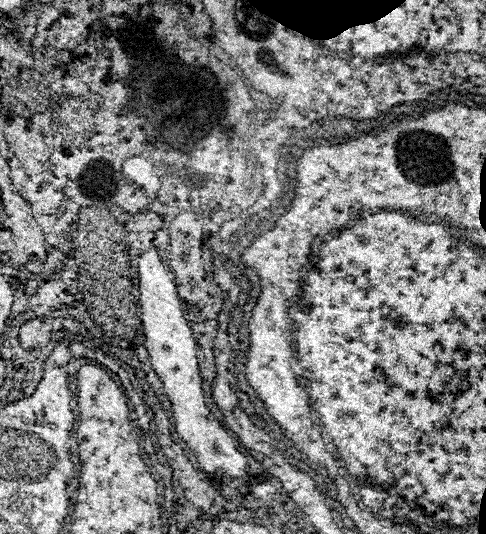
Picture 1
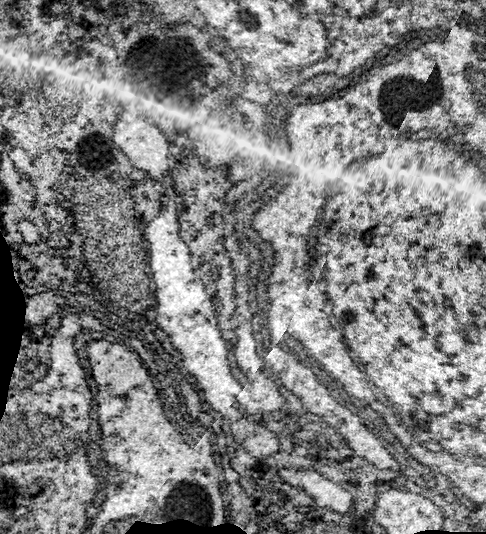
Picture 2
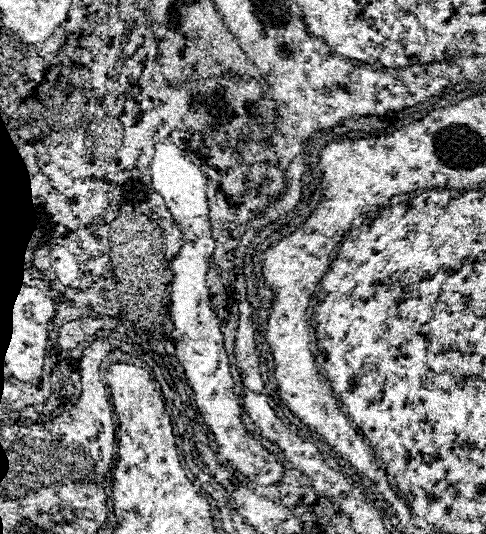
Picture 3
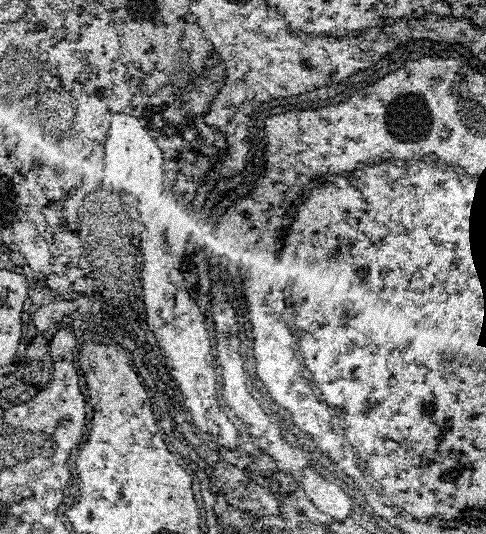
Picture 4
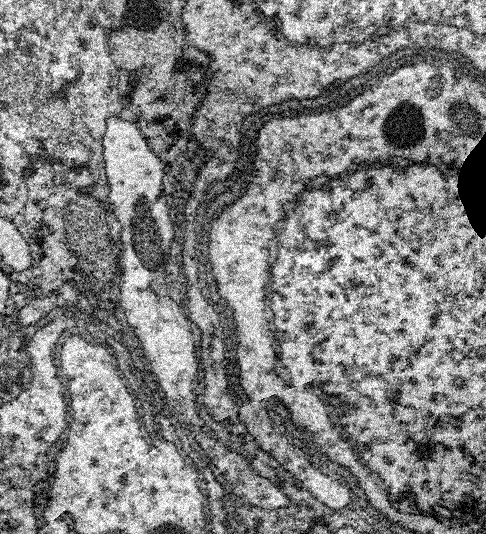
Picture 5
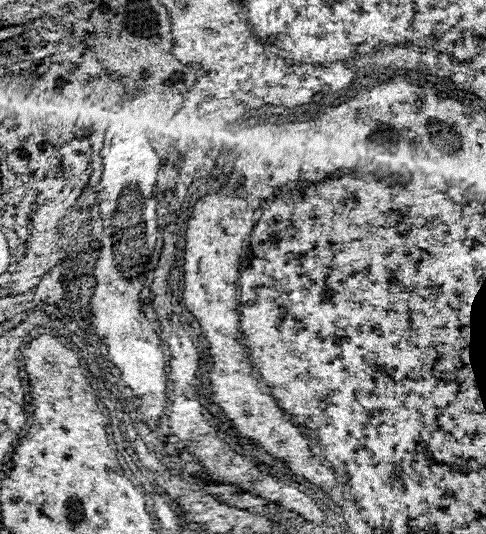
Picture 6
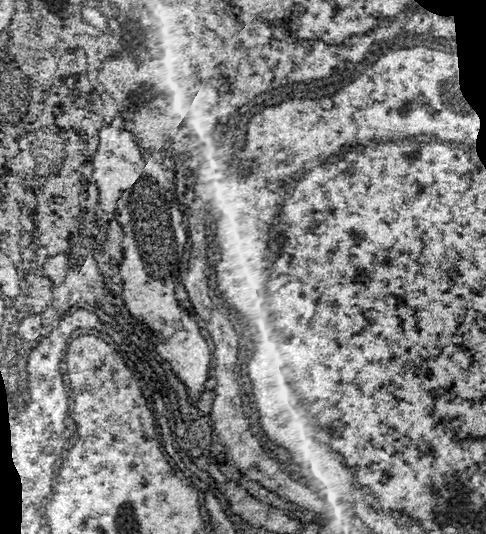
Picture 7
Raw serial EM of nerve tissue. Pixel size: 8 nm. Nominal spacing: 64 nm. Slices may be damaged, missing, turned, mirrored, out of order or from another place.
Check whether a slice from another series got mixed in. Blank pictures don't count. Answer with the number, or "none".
none

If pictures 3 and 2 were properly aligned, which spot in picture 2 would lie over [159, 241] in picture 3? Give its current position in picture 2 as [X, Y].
[125, 203]

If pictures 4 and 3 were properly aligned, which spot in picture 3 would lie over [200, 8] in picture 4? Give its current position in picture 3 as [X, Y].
[232, 24]

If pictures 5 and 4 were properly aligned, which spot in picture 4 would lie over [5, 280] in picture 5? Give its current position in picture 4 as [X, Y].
[21, 277]

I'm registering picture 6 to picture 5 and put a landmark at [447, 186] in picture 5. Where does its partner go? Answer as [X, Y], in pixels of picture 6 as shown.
[445, 204]

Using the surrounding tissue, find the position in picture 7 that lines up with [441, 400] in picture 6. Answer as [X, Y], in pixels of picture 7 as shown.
[465, 373]

